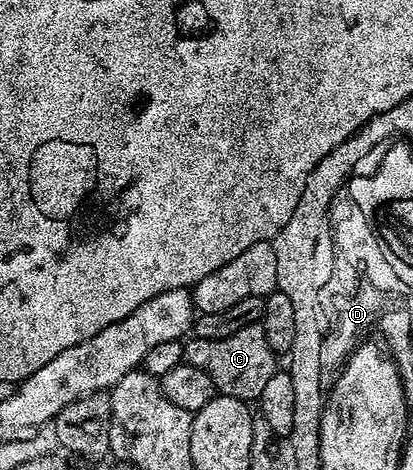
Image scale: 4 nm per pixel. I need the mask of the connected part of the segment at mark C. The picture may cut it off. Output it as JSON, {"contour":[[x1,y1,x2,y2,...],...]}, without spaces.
{"contour":[[259,324,241,328,241,332,225,336,225,340,188,337,183,342,183,360,193,368,201,368,219,394,233,396,248,404,254,403,261,396,269,376,273,376,277,369,277,355,269,348,269,340,265,340,265,332]]}

